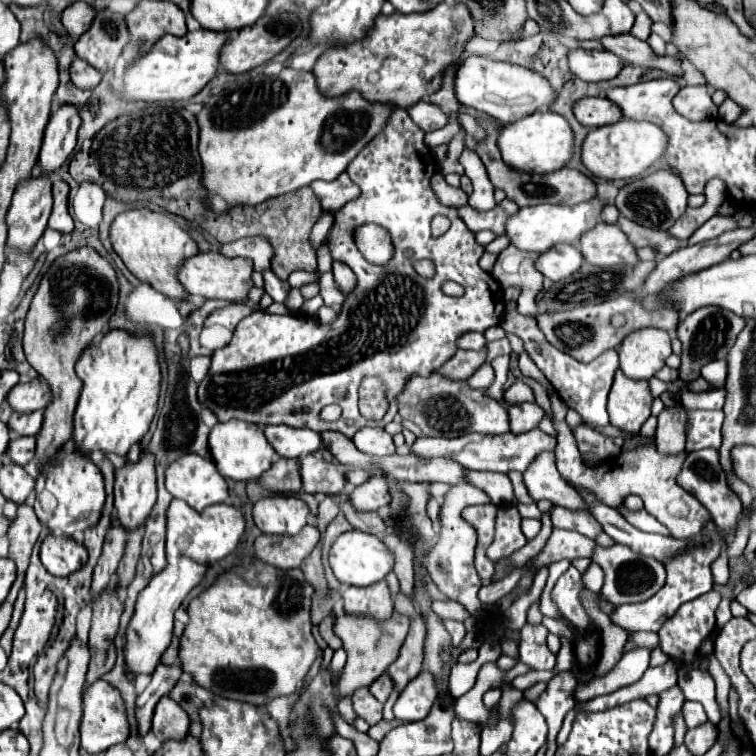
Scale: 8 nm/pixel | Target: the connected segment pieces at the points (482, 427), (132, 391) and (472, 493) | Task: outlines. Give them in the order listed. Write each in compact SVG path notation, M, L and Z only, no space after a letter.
M432 373L428 379L412 379L412 383L408 383L404 395L400 395L398 413L402 419L414 421L424 435L436 437L462 437L468 433L504 435L510 431L504 403L486 397L482 389L470 389L466 381L456 383L436 373Z
M110 331L96 345L84 349L84 355L76 363L76 375L84 383L76 415L74 415L74 433L72 439L76 443L76 451L82 455L90 455L100 451L102 455L126 455L128 449L142 441L146 435L152 417L156 413L158 395L160 395L160 367L156 357L156 347L150 337L132 337L126 331Z
M454 485L444 497L444 505L440 509L440 535L434 549L424 557L424 567L436 587L442 593L448 593L448 599L462 603L468 613L474 619L482 617L482 601L478 599L478 591L482 587L482 581L474 569L474 547L476 547L476 529L468 525L468 521L462 517L464 507L478 505L478 503L490 503L488 495L480 491L478 487L470 485Z

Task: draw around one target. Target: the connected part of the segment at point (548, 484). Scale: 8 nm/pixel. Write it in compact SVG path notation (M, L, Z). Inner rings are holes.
M554 453L540 455L540 459L528 467L528 473L524 473L524 483L534 501L548 499L554 505L586 509L584 503L580 503L580 495L576 495L576 491L572 491L572 487L568 487L568 483L558 473L554 465Z

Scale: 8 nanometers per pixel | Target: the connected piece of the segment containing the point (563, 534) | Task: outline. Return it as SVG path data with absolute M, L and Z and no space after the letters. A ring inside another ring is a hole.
M554 529L544 549L538 553L538 557L532 559L532 565L540 569L542 565L560 561L560 559L576 559L576 557L592 557L592 547L596 543L580 533L574 531L562 531Z

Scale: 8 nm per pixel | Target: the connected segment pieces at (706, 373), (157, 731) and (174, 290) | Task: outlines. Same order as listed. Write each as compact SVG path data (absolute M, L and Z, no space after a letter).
M710 361L708 365L702 367L702 377L714 383L716 387L724 383L724 375L726 375L726 361Z
M164 697L158 701L154 709L154 719L152 719L152 731L154 735L166 743L166 741L182 741L188 735L190 719L186 711L174 703L170 697Z
M132 209L132 211L120 213L112 221L110 241L112 241L114 251L124 261L124 265L140 281L146 281L148 285L156 287L156 291L162 291L170 299L186 297L186 291L176 279L174 269L184 257L198 253L198 247L196 247L196 241L186 231L182 231L168 215L156 213L156 211L152 213L150 209Z

